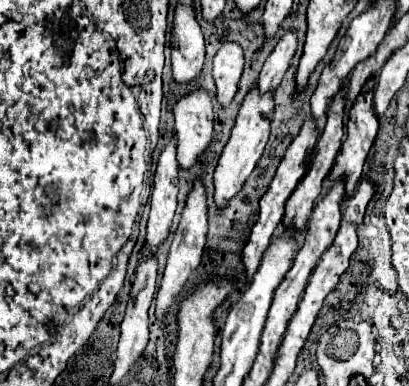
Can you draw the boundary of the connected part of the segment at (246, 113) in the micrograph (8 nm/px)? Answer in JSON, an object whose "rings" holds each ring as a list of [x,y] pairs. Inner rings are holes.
{"rings":[[[252,86],[244,98],[240,110],[238,110],[230,140],[226,142],[226,146],[222,150],[222,156],[220,156],[216,172],[214,172],[214,188],[216,188],[214,202],[220,206],[224,206],[232,196],[236,196],[236,192],[240,192],[244,180],[252,174],[256,162],[260,160],[260,156],[264,152],[264,146],[266,146],[268,136],[270,136],[272,114],[274,114],[274,98],[272,96],[274,96],[272,92],[262,94],[258,90],[258,86]]]}

